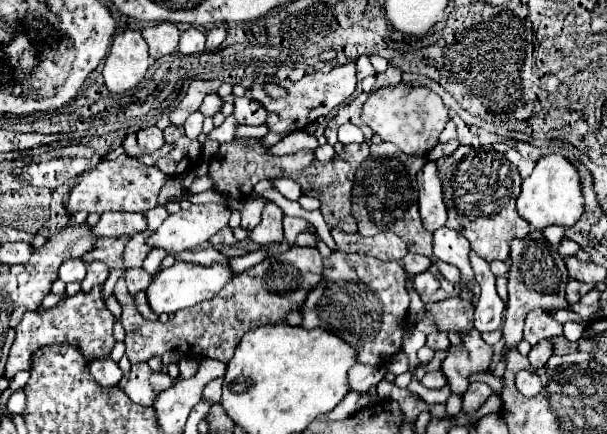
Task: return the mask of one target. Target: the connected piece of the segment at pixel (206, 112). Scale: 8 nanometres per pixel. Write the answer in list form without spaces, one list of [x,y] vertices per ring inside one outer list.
[[[211,94],[203,100],[199,112],[203,112],[203,116],[215,116],[219,112],[219,108],[221,108],[221,98],[217,94]]]

